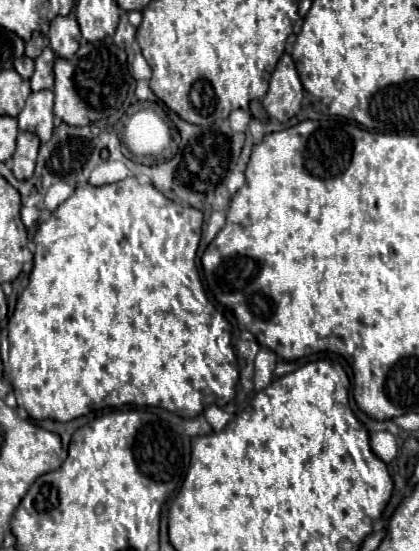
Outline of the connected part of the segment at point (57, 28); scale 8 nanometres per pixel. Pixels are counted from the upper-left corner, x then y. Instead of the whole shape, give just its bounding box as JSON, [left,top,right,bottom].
[50,16,80,58]

